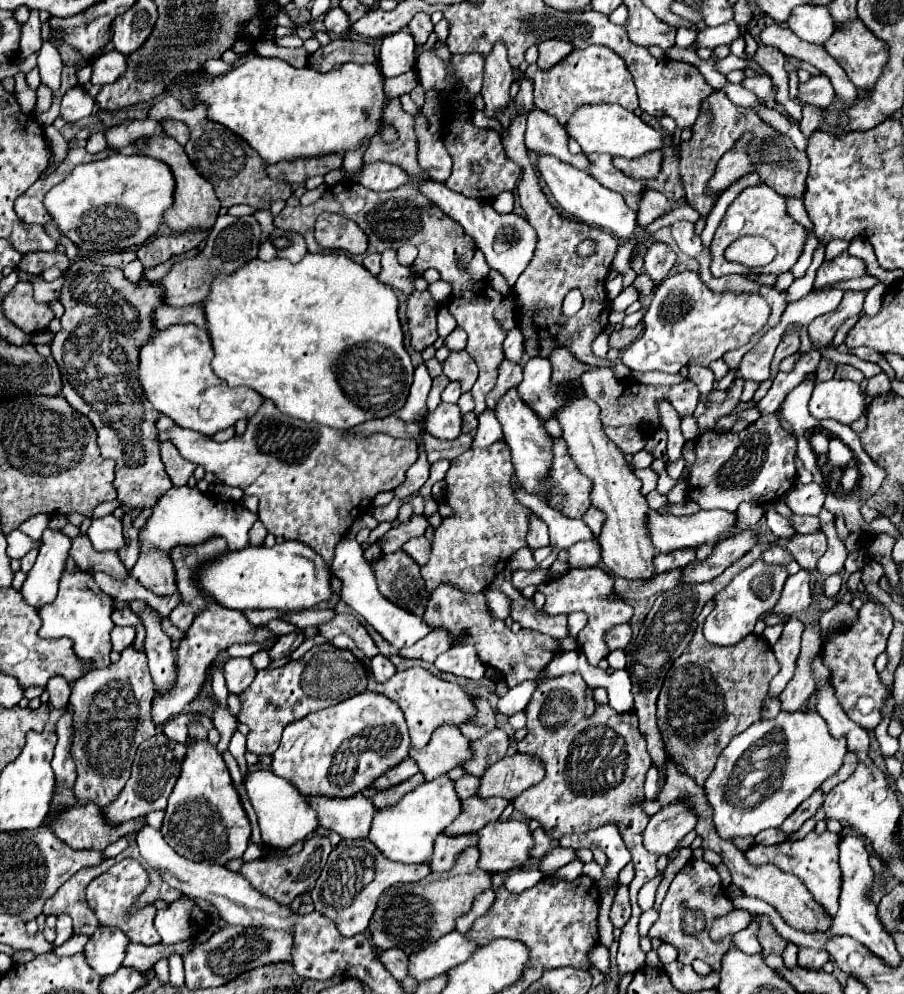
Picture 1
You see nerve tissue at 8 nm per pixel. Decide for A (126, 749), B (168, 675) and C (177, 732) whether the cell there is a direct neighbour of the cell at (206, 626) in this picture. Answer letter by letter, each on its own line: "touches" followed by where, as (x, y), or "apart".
A: touches (150, 712)
B: touches (175, 680)
C: touches (171, 718)

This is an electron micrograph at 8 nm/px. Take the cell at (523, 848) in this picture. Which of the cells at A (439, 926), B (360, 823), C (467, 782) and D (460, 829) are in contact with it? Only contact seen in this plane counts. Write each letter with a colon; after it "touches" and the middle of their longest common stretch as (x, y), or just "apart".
A: touches (477, 862)
B: apart
C: apart
D: touches (488, 823)

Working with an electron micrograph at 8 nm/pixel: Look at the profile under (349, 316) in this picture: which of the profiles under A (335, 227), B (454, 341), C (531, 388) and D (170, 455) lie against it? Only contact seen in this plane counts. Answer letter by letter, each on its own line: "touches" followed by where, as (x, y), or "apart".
A: touches (339, 251)
B: apart
C: apart
D: apart

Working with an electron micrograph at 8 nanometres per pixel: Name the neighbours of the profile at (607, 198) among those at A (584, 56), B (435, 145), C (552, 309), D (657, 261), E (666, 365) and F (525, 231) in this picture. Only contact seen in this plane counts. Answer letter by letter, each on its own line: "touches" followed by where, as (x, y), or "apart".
A: apart
B: apart
C: touches (597, 226)
D: apart
E: apart
F: apart

